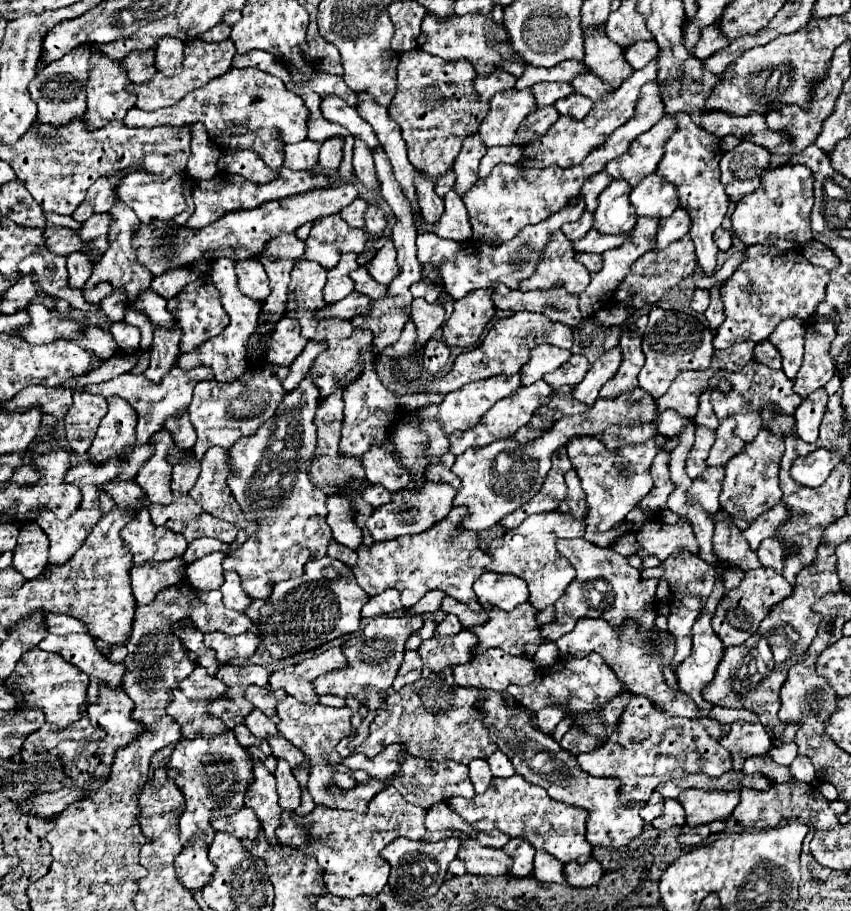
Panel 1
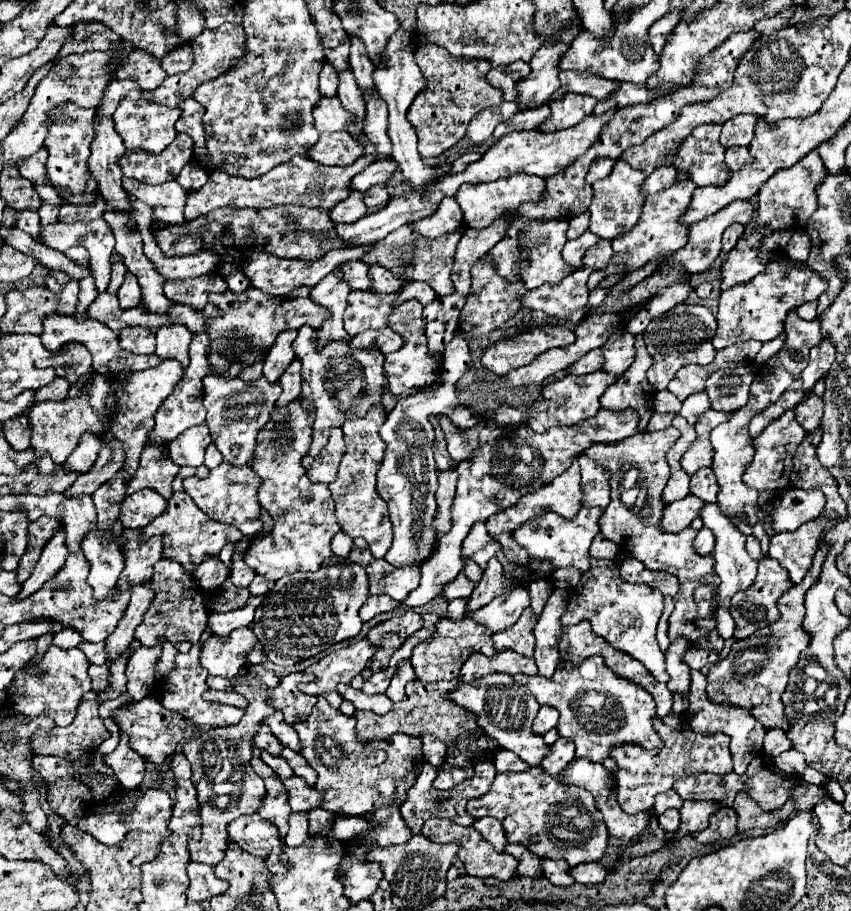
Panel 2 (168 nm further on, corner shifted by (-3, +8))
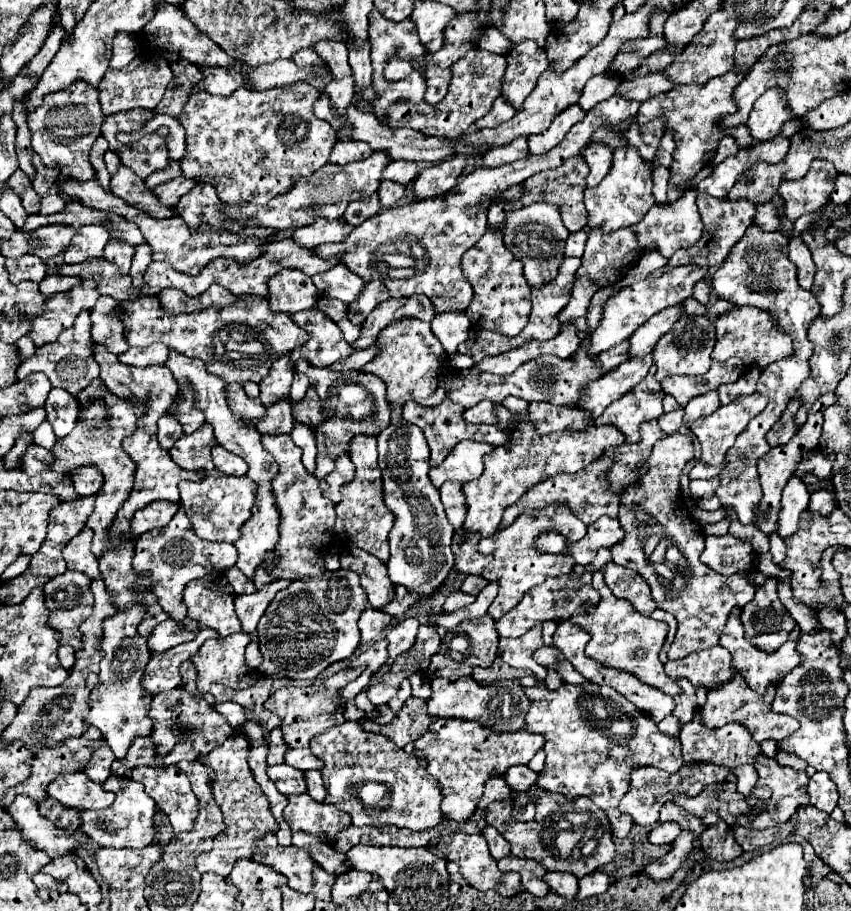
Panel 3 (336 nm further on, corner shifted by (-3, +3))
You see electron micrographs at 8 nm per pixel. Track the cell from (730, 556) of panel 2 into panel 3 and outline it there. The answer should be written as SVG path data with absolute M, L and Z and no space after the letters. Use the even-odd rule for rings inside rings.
M734 609L734 611L732 611L732 617L728 619L728 623L726 623L726 627L724 627L722 635L720 635L720 645L730 651L734 667L742 673L742 677L744 677L746 683L748 683L748 687L750 687L752 691L760 693L760 695L766 693L766 687L768 687L768 685L778 685L794 667L798 667L798 665L802 663L800 653L796 651L796 643L798 643L798 639L786 641L776 653L770 653L770 655L764 653L764 651L760 651L760 649L756 649L752 643L748 643L748 641L744 639L744 629L742 629L742 625L740 625L740 609Z

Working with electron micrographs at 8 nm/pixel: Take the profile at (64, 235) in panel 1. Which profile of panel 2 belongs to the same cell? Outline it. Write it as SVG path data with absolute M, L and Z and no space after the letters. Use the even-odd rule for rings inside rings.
M46 202L40 206L38 214L40 214L40 220L50 220L50 222L44 222L42 226L50 226L50 224L58 224L60 222L60 220L54 220L54 218L58 218L58 208L56 206L50 206Z

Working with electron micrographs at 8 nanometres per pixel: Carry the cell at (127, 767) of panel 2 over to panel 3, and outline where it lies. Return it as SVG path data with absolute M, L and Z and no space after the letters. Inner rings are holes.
M134 605L128 611L120 611L114 617L104 621L104 637L102 637L102 653L104 659L100 661L100 683L92 689L90 695L90 713L86 717L88 725L96 727L104 741L110 745L116 759L124 759L130 745L136 737L152 733L152 719L148 717L152 695L144 691L142 679L146 663L150 661L150 649L146 643L138 639L138 623L144 619L144 607Z

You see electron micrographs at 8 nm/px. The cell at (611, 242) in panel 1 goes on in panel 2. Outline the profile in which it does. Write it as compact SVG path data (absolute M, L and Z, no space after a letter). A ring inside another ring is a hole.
M588 230L588 232L584 232L584 236L578 236L576 240L568 240L562 250L562 256L564 256L564 260L568 260L568 264L572 264L574 268L580 268L584 250L594 246L596 242L600 242L600 236L596 236L594 232Z

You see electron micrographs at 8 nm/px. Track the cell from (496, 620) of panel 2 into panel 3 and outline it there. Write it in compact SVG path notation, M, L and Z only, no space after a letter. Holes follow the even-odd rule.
M586 571L582 575L560 575L560 577L552 577L548 581L544 581L542 585L532 587L524 599L520 601L520 605L516 605L516 609L512 609L512 613L506 613L500 621L496 621L496 629L500 633L500 637L522 637L526 631L530 631L536 623L544 623L544 621L566 621L570 619L574 613L578 613L584 607L594 607L600 601L600 593L592 587L592 573Z

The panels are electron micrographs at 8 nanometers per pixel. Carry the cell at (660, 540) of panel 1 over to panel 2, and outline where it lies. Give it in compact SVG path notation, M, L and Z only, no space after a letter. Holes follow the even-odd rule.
M700 528L692 544L694 544L694 550L698 554L710 554L712 548L714 548L714 536L712 536L712 532L708 528Z

